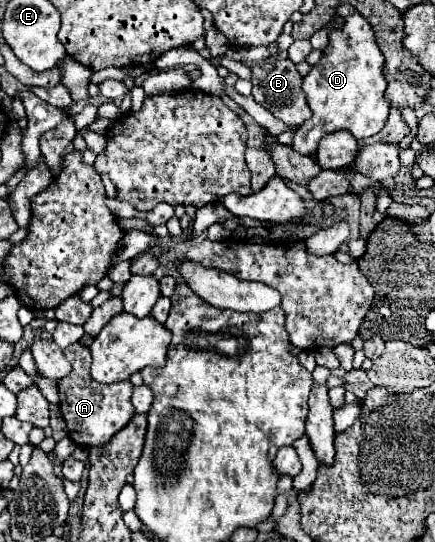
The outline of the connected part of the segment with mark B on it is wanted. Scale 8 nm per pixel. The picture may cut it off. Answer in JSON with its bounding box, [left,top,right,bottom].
[251,59,311,125]

